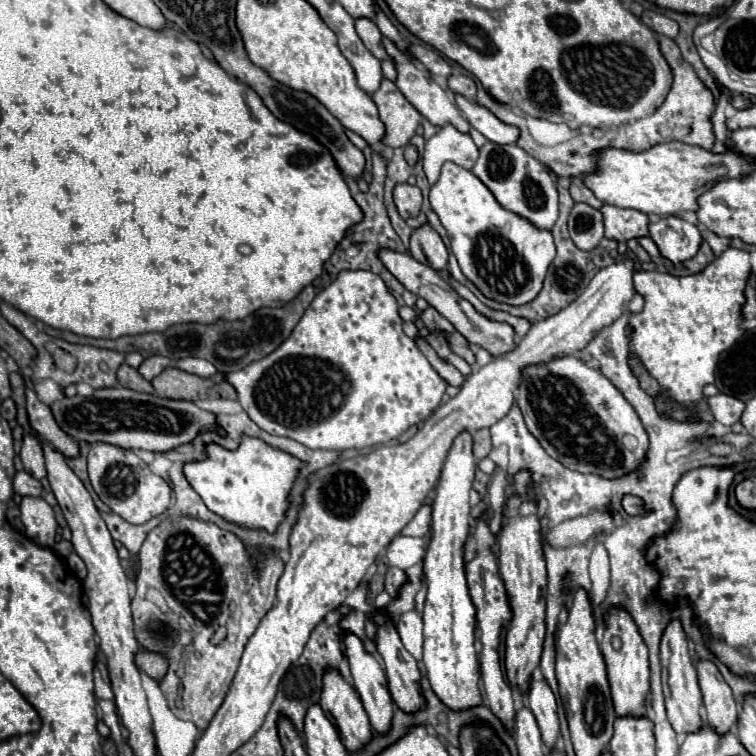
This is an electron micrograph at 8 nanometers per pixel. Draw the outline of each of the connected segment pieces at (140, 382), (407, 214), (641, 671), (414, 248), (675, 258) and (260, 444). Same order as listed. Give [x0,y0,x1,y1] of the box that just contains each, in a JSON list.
[[117,364,153,394],[393,184,421,218],[603,606,649,716],[409,222,449,274],[649,216,703,264],[183,436,297,532]]

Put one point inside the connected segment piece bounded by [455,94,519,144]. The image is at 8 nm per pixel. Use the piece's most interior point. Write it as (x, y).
(483, 120)

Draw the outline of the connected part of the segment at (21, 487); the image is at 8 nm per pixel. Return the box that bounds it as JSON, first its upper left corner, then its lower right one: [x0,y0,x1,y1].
[13,470,43,496]

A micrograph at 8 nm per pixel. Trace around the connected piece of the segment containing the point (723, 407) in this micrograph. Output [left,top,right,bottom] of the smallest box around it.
[707,392,745,426]

